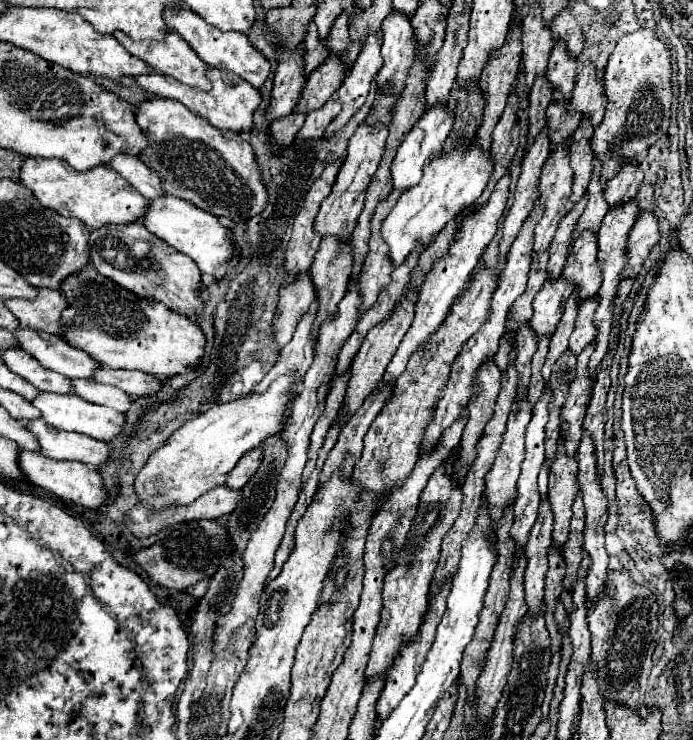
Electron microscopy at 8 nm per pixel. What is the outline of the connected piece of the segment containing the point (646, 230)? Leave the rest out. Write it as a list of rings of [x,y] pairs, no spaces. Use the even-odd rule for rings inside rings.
[[[639,214],[635,220],[629,238],[627,238],[627,262],[623,266],[623,272],[619,274],[623,278],[635,278],[641,268],[643,260],[649,254],[649,248],[659,240],[659,226],[655,214]]]

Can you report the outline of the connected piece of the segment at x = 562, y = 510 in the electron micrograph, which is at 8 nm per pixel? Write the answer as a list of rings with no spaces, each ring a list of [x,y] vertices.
[[[563,440],[557,444],[557,456],[549,472],[549,492],[547,500],[551,504],[551,512],[555,516],[553,526],[553,548],[561,550],[561,546],[569,538],[569,520],[571,520],[571,504],[577,496],[575,490],[575,458],[567,458],[563,454]]]

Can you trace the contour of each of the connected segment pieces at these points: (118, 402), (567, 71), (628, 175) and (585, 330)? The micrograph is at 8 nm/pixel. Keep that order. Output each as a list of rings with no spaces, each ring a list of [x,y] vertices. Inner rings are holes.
[[[73,378],[71,380],[71,390],[73,390],[73,394],[79,394],[87,402],[109,406],[109,408],[115,408],[119,412],[127,412],[129,406],[131,406],[131,402],[133,402],[131,396],[127,396],[123,390],[119,390],[115,386],[99,384],[95,380]]]
[[[555,44],[549,56],[549,68],[547,68],[547,80],[553,90],[559,90],[565,100],[571,98],[573,84],[575,84],[575,58],[567,54],[565,44]]]
[[[637,164],[623,166],[623,170],[619,170],[619,174],[611,178],[611,182],[607,182],[605,186],[605,202],[609,204],[609,208],[629,202],[635,196],[635,190],[641,180],[643,180],[643,172],[639,170]]]
[[[595,296],[579,306],[579,314],[575,320],[575,330],[569,338],[569,350],[579,356],[581,350],[595,340],[595,326],[593,326],[593,312],[595,312]]]

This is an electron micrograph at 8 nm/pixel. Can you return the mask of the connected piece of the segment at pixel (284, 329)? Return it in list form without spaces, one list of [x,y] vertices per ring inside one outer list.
[[[303,274],[303,278],[295,280],[291,286],[287,286],[287,290],[279,292],[275,320],[271,322],[273,342],[279,352],[291,340],[295,326],[307,314],[313,300],[315,300],[315,288],[309,274]]]

